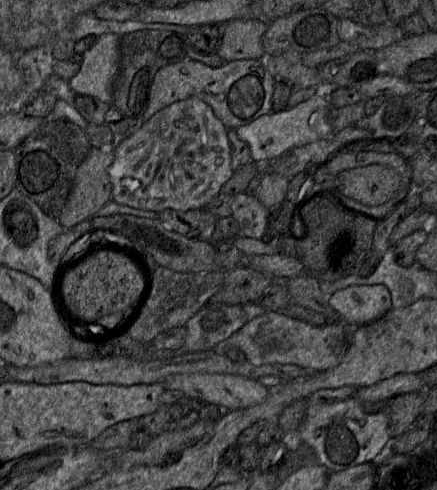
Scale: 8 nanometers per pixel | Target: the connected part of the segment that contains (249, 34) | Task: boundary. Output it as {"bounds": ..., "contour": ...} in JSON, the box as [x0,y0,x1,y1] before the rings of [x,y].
{"bounds":[205,18,269,62],"contour":[[[255,18],[250,19],[236,19],[221,24],[205,24],[205,25],[217,25],[220,34],[220,44],[217,47],[216,53],[225,61],[231,62],[242,59],[260,59],[264,55],[264,48],[262,44],[262,38],[267,30],[269,22],[258,20]]]}

